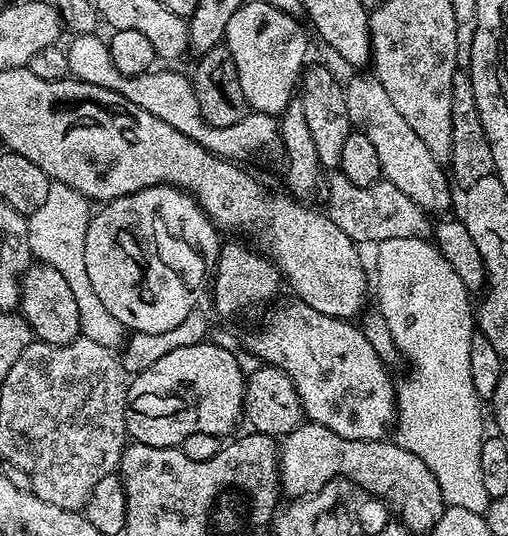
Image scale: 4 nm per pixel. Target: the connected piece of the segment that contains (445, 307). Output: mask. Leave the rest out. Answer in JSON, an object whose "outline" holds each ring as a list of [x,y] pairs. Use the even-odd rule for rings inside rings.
{"outline":[[[418,236],[411,238],[393,238],[391,241],[383,241],[376,245],[377,250],[377,304],[376,307],[383,314],[387,322],[387,330],[391,330],[391,338],[395,340],[395,349],[401,352],[407,359],[413,360],[413,377],[410,380],[400,381],[396,389],[397,410],[395,413],[395,432],[397,428],[396,443],[403,445],[411,454],[423,458],[427,466],[435,474],[439,486],[443,490],[443,498],[446,505],[455,508],[469,508],[472,512],[484,513],[489,507],[490,497],[487,494],[487,486],[483,484],[483,470],[481,469],[481,446],[486,439],[485,420],[481,417],[482,397],[477,395],[477,387],[471,374],[471,338],[475,335],[475,308],[469,305],[470,289],[466,288],[463,278],[451,270],[451,262],[443,258],[443,254],[437,249],[437,245],[428,239],[421,239]]]}

